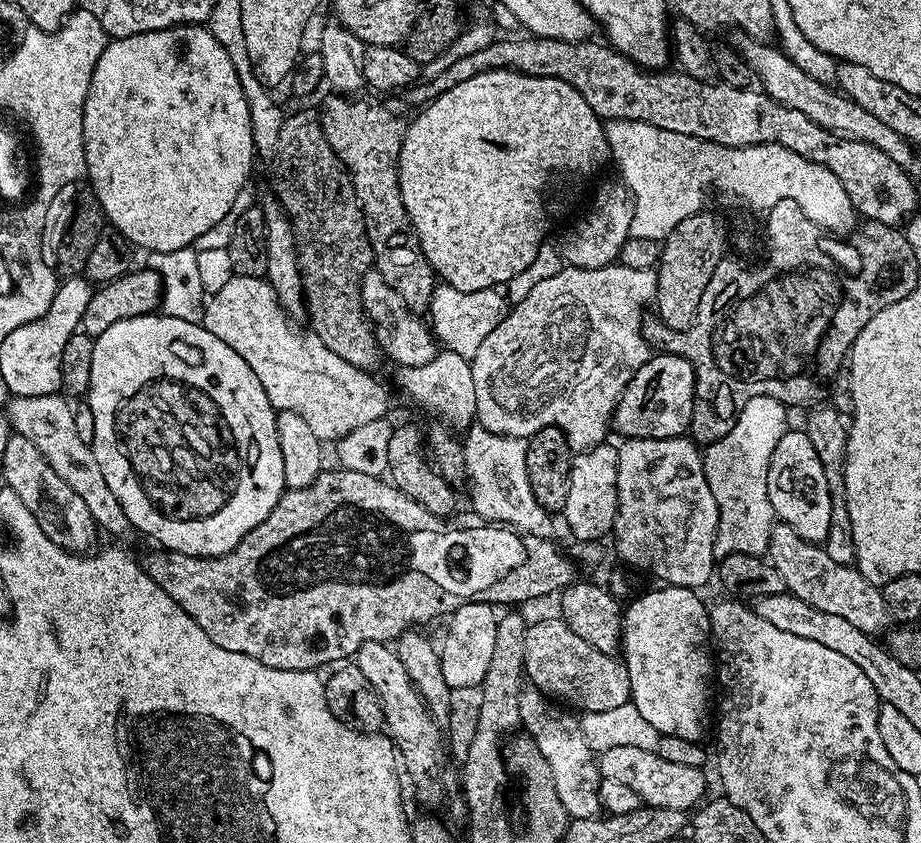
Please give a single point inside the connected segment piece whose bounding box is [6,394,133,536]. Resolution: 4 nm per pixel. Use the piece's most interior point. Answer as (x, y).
(48, 421)

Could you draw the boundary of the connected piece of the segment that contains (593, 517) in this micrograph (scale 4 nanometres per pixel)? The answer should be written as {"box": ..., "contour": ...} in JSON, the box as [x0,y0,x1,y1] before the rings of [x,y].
{"box":[562,442,618,542],"contour":[[[605,442],[587,448],[585,452],[576,452],[572,457],[570,470],[570,494],[566,497],[566,506],[562,519],[581,542],[603,541],[611,533],[616,521],[618,506],[618,458],[617,449]]]}

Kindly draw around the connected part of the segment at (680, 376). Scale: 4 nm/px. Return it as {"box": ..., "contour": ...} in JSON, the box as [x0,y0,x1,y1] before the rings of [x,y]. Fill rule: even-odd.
{"box":[611,354,696,440],"contour":[[[652,354],[648,361],[632,375],[626,390],[620,395],[616,409],[612,411],[611,427],[621,432],[621,437],[630,440],[661,440],[671,436],[683,436],[689,431],[689,424],[696,401],[696,379],[694,370],[685,356],[679,354]]]}

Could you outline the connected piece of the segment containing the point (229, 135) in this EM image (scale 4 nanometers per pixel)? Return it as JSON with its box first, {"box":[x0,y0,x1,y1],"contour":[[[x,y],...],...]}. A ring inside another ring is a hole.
{"box":[82,23,256,253],"contour":[[[203,23],[180,24],[153,33],[143,32],[135,36],[109,39],[107,46],[102,50],[102,58],[98,58],[96,67],[92,71],[90,90],[86,94],[82,118],[86,180],[102,206],[105,221],[111,227],[118,229],[137,249],[146,248],[149,253],[191,248],[197,243],[195,240],[202,239],[211,228],[218,227],[224,219],[227,221],[233,215],[237,207],[236,199],[239,198],[240,191],[243,190],[244,183],[252,172],[252,160],[254,161],[256,151],[251,140],[250,106],[243,99],[244,87],[236,76],[234,62],[230,62],[230,54],[226,54],[222,42],[218,42],[218,38],[214,38],[214,34],[209,32]]]}

